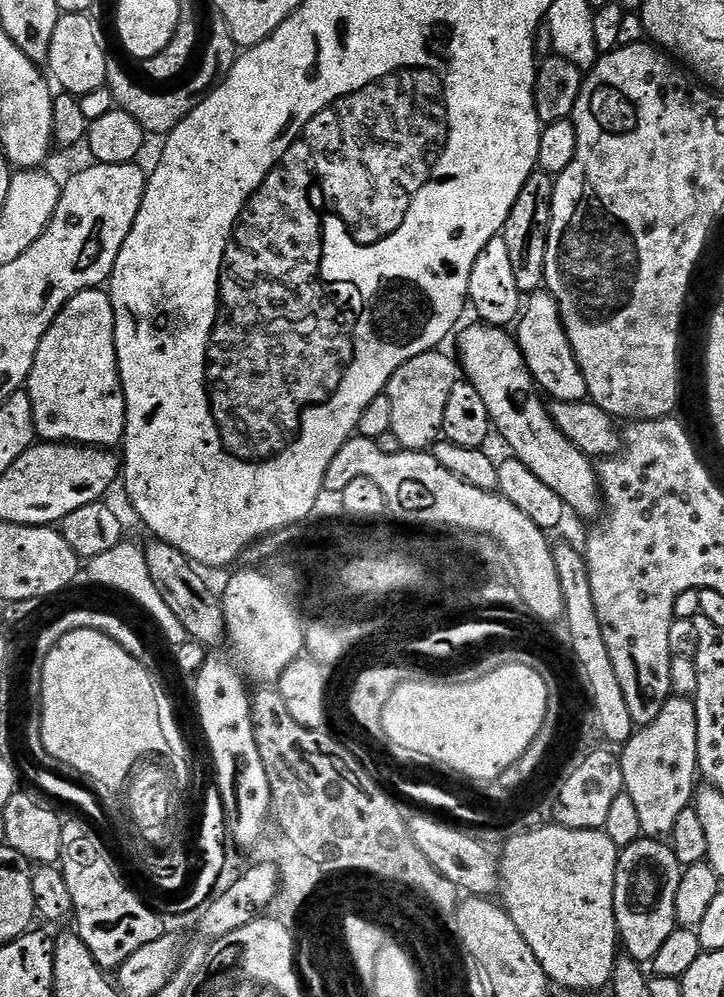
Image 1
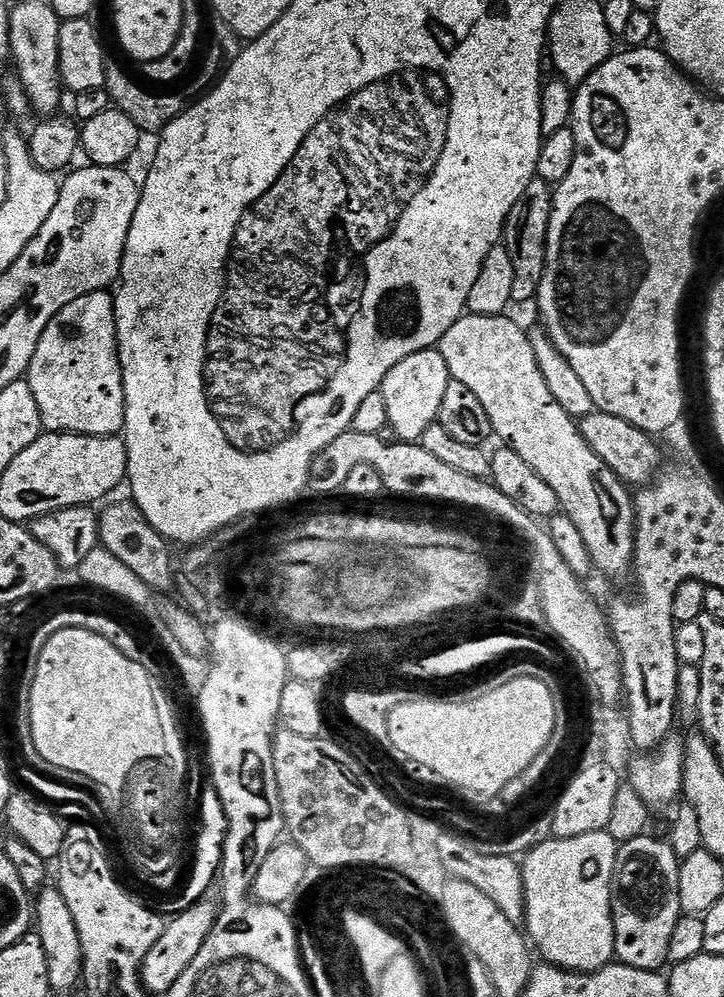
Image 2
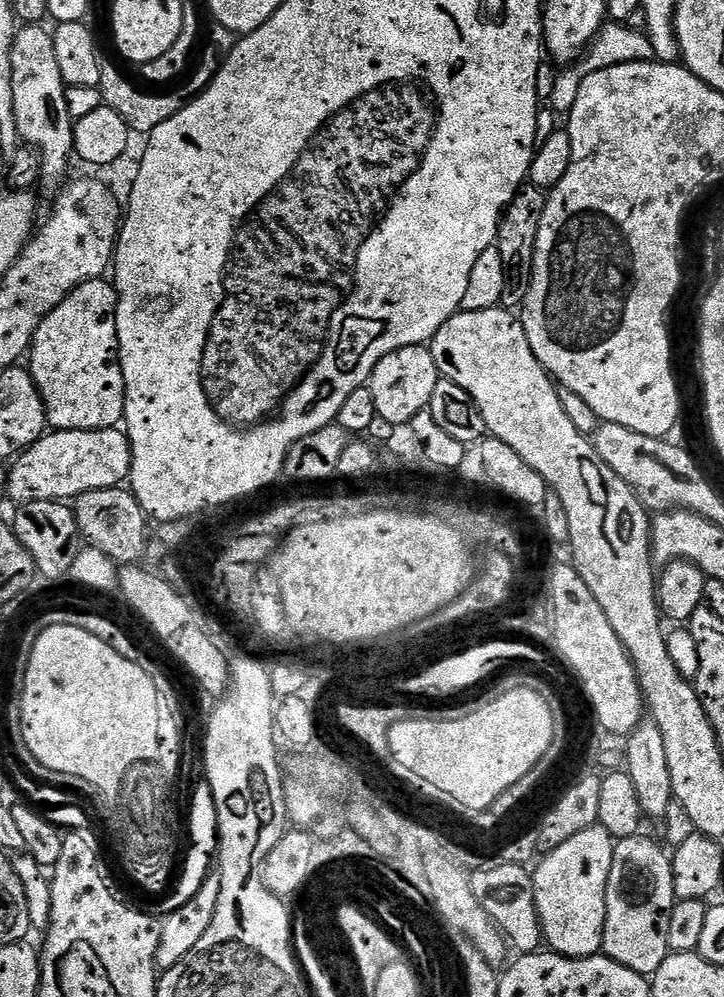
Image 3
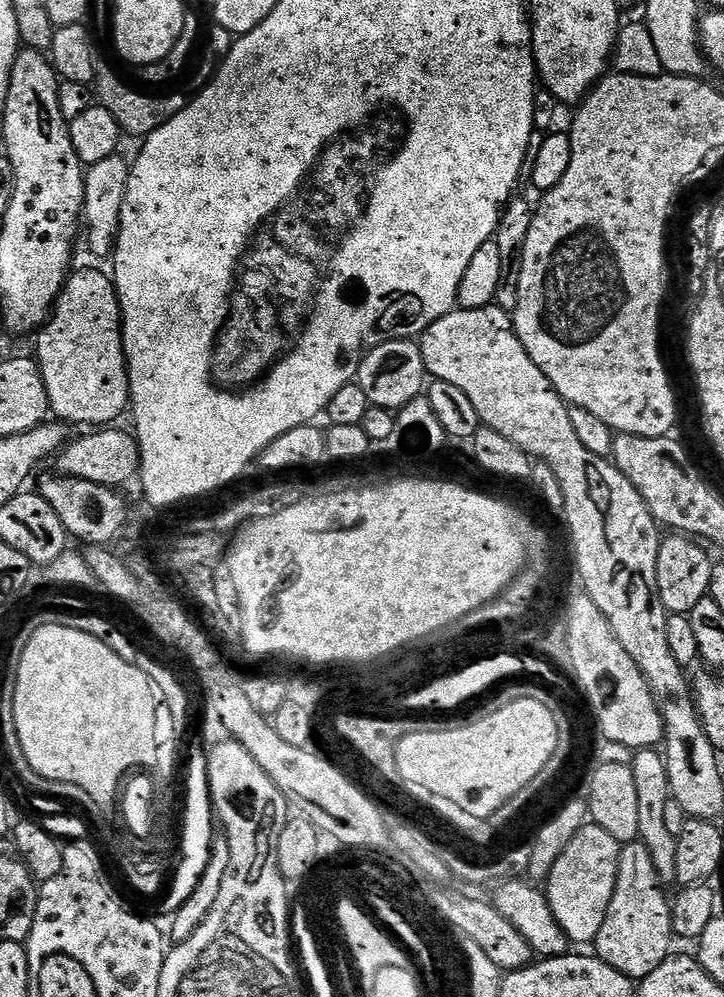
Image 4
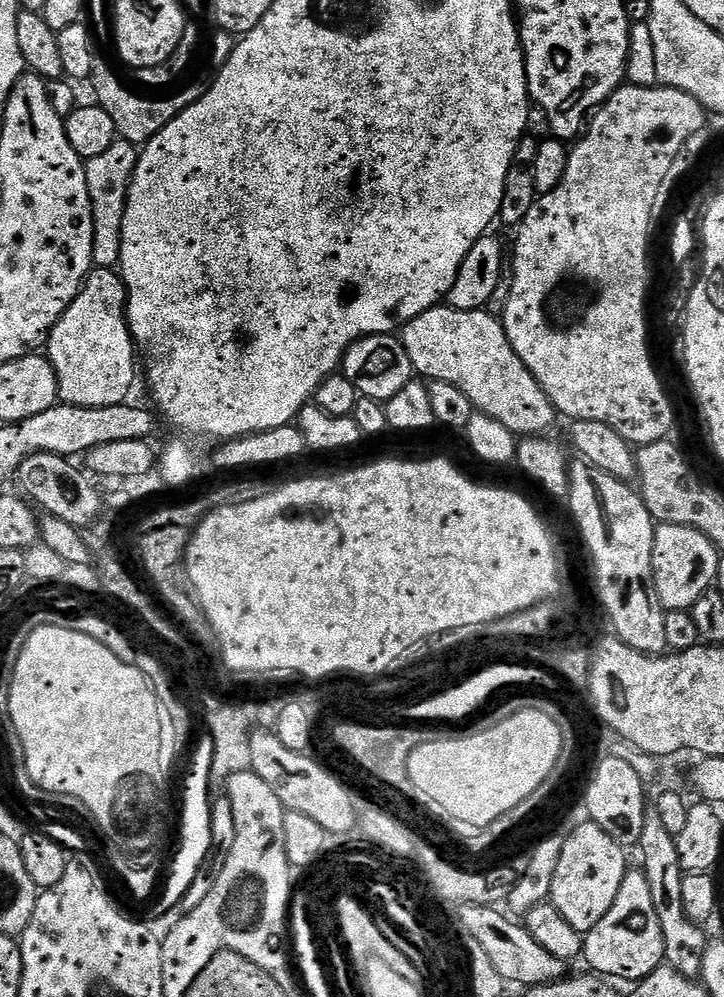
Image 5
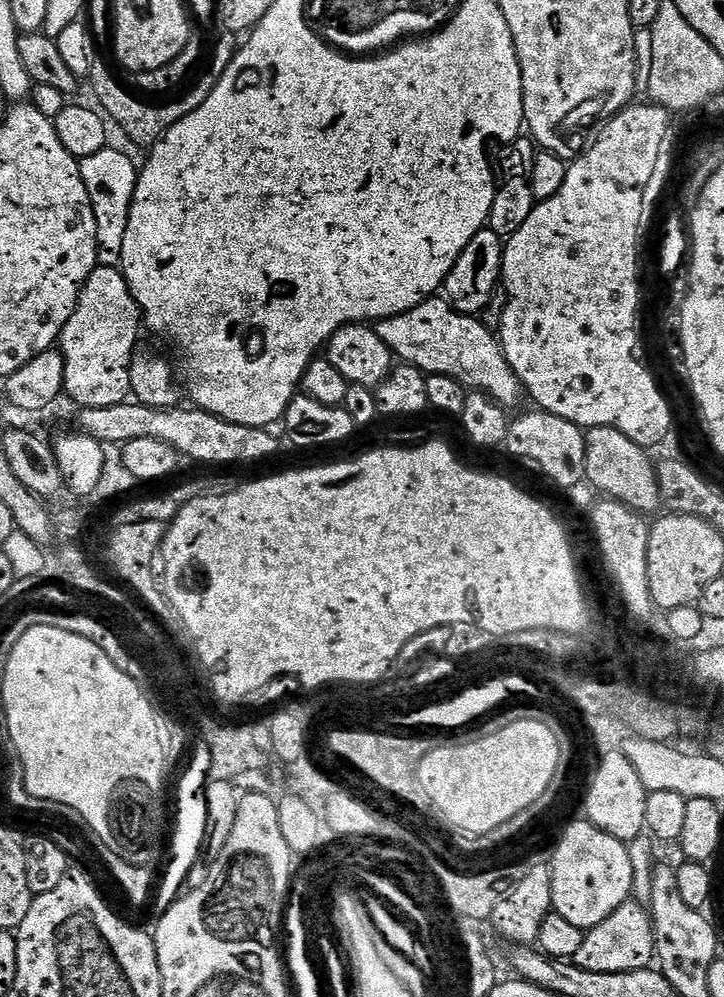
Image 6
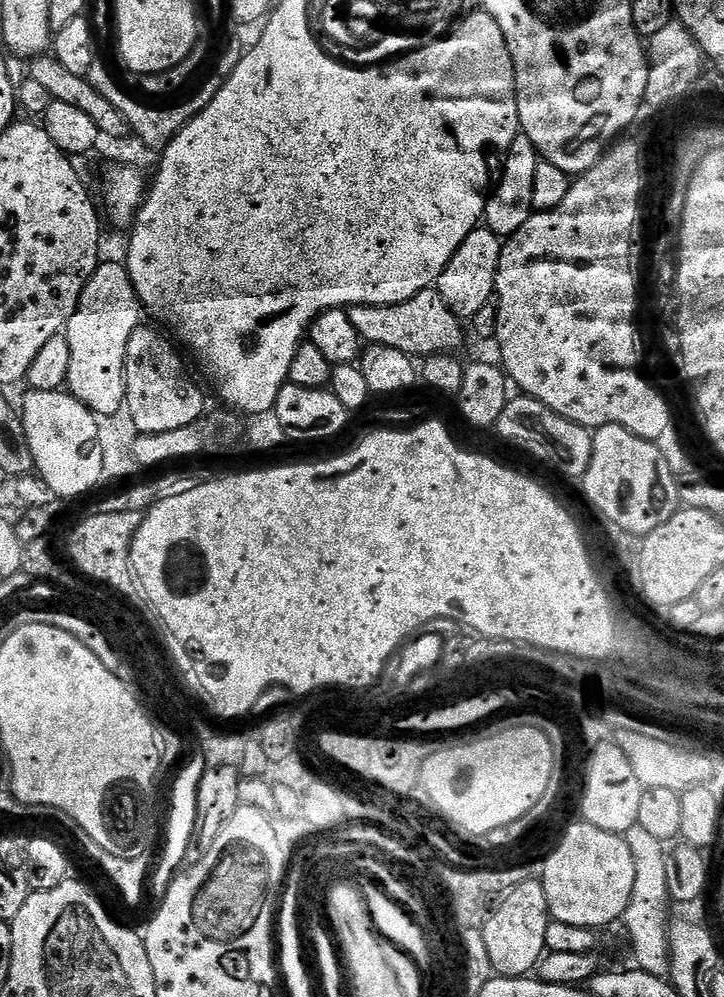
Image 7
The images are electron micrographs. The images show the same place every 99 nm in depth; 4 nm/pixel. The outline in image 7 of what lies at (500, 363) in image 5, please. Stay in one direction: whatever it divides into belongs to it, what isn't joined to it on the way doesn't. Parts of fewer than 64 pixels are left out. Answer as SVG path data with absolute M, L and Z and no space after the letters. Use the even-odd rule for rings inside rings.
M435 287L422 290L414 298L401 304L374 306L353 304L347 309L354 330L358 330L361 341L378 346L394 346L407 356L442 356L455 353L464 344L464 328L461 317L454 315L442 302Z

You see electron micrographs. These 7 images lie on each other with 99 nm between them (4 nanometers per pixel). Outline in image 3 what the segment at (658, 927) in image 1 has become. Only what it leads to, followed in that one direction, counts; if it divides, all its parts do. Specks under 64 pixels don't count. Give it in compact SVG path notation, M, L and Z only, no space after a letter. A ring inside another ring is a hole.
M637 834L625 840L616 840L614 858L610 866L610 878L606 886L606 926L604 927L603 955L609 956L622 966L630 966L638 974L651 978L662 966L670 951L667 930L670 926L671 910L677 904L674 894L674 870L671 855L663 852L650 837Z

